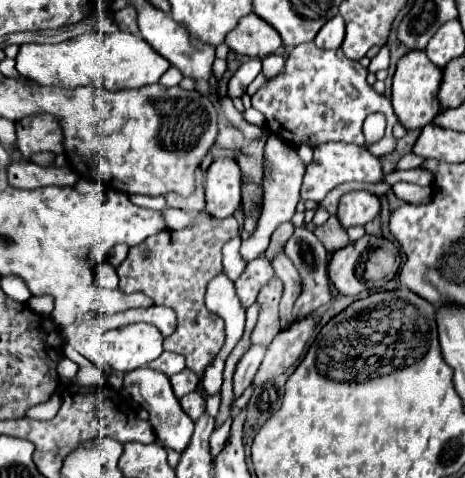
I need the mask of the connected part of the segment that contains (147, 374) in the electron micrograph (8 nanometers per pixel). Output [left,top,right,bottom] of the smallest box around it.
[124,368,194,454]

